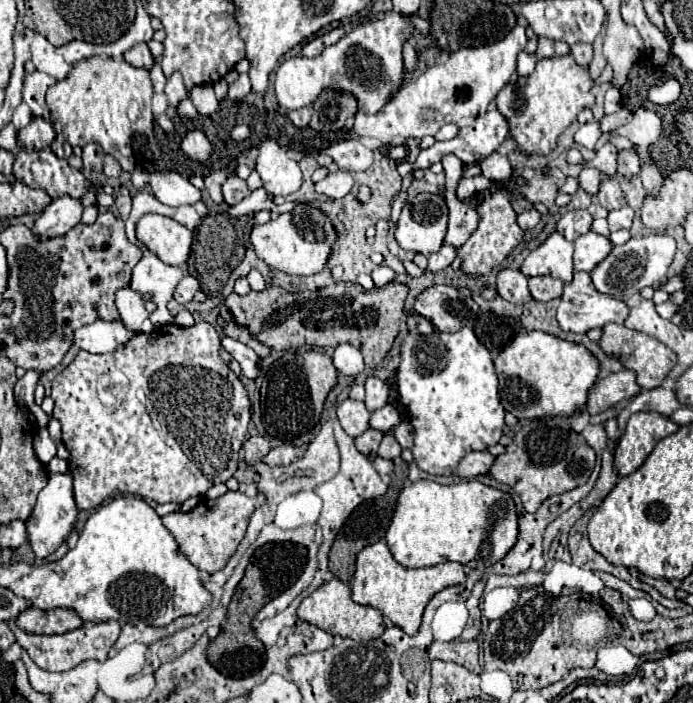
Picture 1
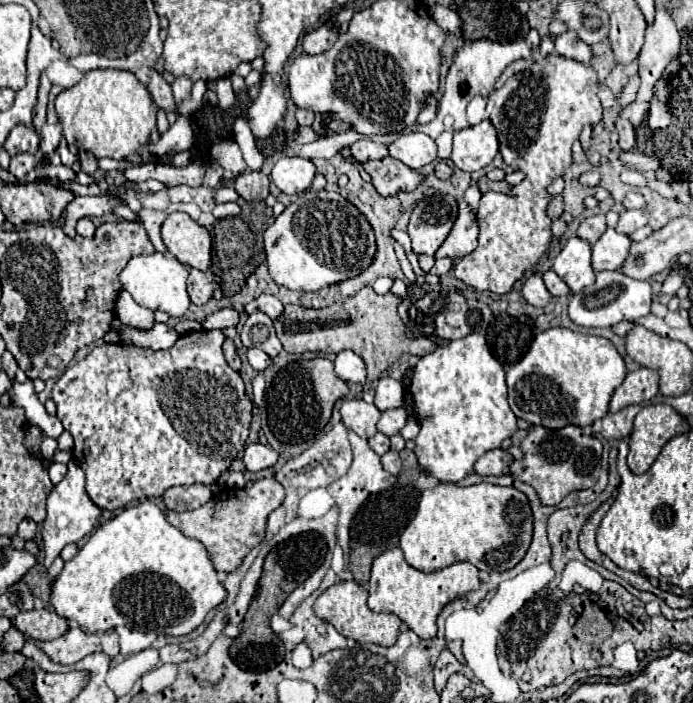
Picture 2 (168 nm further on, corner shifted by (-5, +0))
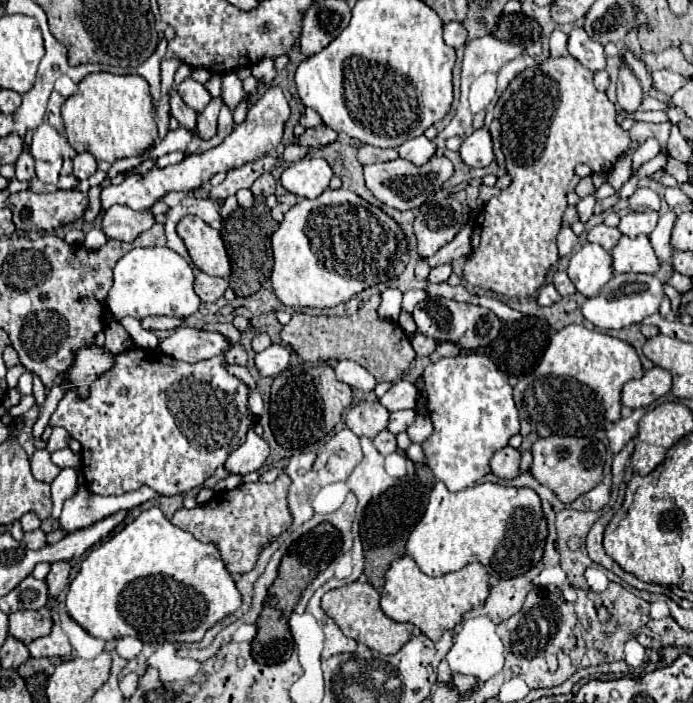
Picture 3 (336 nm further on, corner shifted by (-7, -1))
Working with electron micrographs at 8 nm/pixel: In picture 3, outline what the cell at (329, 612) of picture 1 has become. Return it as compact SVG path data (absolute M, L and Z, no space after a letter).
M356 580L342 588L330 590L322 596L324 612L338 624L338 628L352 640L366 644L380 654L396 654L414 634L414 624L400 624L390 620L380 608L380 592L366 580Z

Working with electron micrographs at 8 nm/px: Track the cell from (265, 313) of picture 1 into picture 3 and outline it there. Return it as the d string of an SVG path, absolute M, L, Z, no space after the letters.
M374 294L352 316L308 316L302 312L294 312L292 320L280 332L282 342L308 362L326 362L330 358L352 360L366 368L378 382L394 382L408 370L416 354L410 338L398 324L382 322L378 318L378 304L380 294Z

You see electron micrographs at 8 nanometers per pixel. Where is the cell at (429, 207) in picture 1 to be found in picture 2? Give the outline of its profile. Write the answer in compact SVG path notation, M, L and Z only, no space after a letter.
M450 195L422 199L412 207L408 221L408 235L414 253L434 255L446 235L450 233L458 215L458 203Z

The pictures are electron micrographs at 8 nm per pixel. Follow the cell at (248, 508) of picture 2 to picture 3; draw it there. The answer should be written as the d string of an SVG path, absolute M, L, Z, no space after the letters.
M280 474L274 482L250 482L240 484L234 490L218 492L210 502L196 506L192 510L180 508L176 510L172 524L192 532L200 542L214 542L220 548L222 560L232 574L250 572L256 566L258 554L272 544L282 532L286 532L292 524L292 516L288 510L288 488L290 476Z

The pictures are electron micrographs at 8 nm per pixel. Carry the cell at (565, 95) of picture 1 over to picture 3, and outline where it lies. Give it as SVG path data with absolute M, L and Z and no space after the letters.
M566 54L566 56L560 56L560 58L548 58L544 60L540 66L536 68L528 68L524 72L520 72L512 82L510 86L502 92L496 108L492 110L492 120L488 124L488 130L490 130L490 136L492 136L492 142L494 142L494 154L496 154L496 162L498 166L506 168L506 172L510 174L512 182L506 190L502 190L498 196L493 197L482 210L480 214L476 216L476 232L472 234L472 258L466 262L466 268L464 268L464 278L472 284L472 286L478 286L478 288L484 288L484 290L490 290L494 294L502 294L502 296L510 296L510 298L528 298L532 296L546 280L546 274L548 270L558 262L558 248L556 248L556 236L560 232L560 224L562 224L562 216L564 216L564 210L566 210L566 190L568 190L568 184L574 176L574 168L578 164L588 164L592 172L610 172L612 166L618 162L618 158L630 148L632 140L630 140L630 132L626 132L618 122L616 122L616 106L608 100L606 92L600 92L594 88L594 82L592 82L592 72L582 66L574 56Z

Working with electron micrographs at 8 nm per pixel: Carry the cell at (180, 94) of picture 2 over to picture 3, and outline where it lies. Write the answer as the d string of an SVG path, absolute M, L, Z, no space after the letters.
M186 78L180 86L178 86L178 94L182 96L182 100L190 106L190 108L194 108L198 114L206 108L206 104L212 100L212 96L210 96L210 92L206 90L206 86L204 84L200 84L200 82L196 82L196 80L192 80L192 78Z

